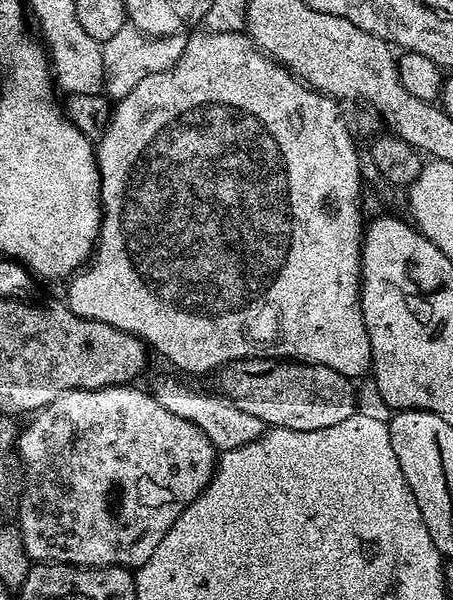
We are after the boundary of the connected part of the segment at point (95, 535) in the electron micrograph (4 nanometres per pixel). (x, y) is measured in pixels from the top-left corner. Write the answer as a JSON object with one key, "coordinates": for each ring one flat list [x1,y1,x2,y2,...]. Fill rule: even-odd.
{"coordinates":[[109,385,109,386,108,386,108,387,107,387,107,389,73,389,73,390,72,390,72,391,64,391,64,395,60,395,60,396,59,396,59,397,57,397,57,398,56,398,56,400,54,400,54,401,53,401,53,402,52,402,52,403,48,403,48,404,47,404,47,405,45,405,45,407,44,407,44,408,42,408,42,409,39,409,39,410,37,410,37,412,35,412,35,413,34,413,34,414,33,414,33,416,31,416,31,417,30,417,30,418,29,418,29,421,30,421,30,420,31,420,31,421,30,421,30,426,28,426,28,427,27,427,27,429,26,429,26,430,24,430,24,431,23,431,23,433,22,433,22,430,21,430,21,432,19,432,19,433,18,433,18,434,17,434,17,437,16,437,16,452,17,452,17,454,18,454,18,456,19,456,19,458,20,458,20,465,21,465,21,468,22,468,22,469,23,469,23,470,24,470,24,474,25,474,25,478,26,478,26,479,27,479,27,481,28,481,28,482,29,482,29,483,30,483,30,487,29,487,29,488,28,488,28,490,27,490,27,497,25,497,25,498,24,498,24,499,23,499,23,500,22,500,22,501,21,501,21,502,20,502,20,504,19,504,19,505,18,505,18,526,17,526,17,527,18,527,18,529,20,529,20,530,21,530,21,532,22,532,22,537,23,537,23,543,24,543,24,547,26,547,26,548,27,548,27,553,28,553,28,555,29,555,29,556,30,556,30,560,31,560,31,562,34,562,34,563,57,563,57,564,60,564,60,565,85,565,85,566,87,566,87,567,97,567,97,566,100,566,100,565,121,565,121,566,123,566,123,567,137,567,137,566,139,566,139,565,143,565,143,564,144,564,144,563,148,563,148,558,150,558,150,557,151,557,151,556,152,556,152,551,156,551,156,547,157,547,157,546,158,546,158,544,159,544,159,543,160,543,160,539,164,539,164,535,168,535,168,531,169,531,169,530,170,530,170,528,171,528,171,527,172,527,172,523,176,523,176,519,180,519,180,515,181,515,181,514,182,514,182,513,183,513,183,512,184,512,184,510,185,510,185,509,187,509,187,507,188,507,188,506,189,506,189,505,191,505,191,503,193,503,193,501,194,501,194,500,195,500,195,499,197,499,197,497,199,497,199,495,201,495,201,494,202,494,202,492,203,492,203,491,205,491,205,489,206,489,206,484,208,484,208,483,209,483,209,481,211,481,211,479,212,479,212,478,214,478,214,471,215,471,215,468,216,468,216,450,215,450,215,447,214,447,214,445,213,445,213,443,212,443,212,442,211,442,211,441,210,441,210,440,209,440,209,439,208,439,208,435,204,435,204,431,200,431,200,427,196,427,196,423,190,423,190,422,189,422,189,421,188,421,188,419,184,419,184,418,181,418,181,417,180,417,180,415,174,415,174,414,173,414,173,413,172,413,172,411,168,411,168,407,164,407,164,406,163,406,163,405,162,405,162,404,160,404,160,402,159,402,159,401,158,401,158,400,156,400,156,399,155,399,155,398,154,398,154,394,153,394,153,392,150,392,150,391,147,391,147,390,146,390,146,393,145,393,145,391,144,391,144,390,142,390,142,389,134,389,134,388,138,388,138,387,131,387,131,386,130,386,130,385]]}

